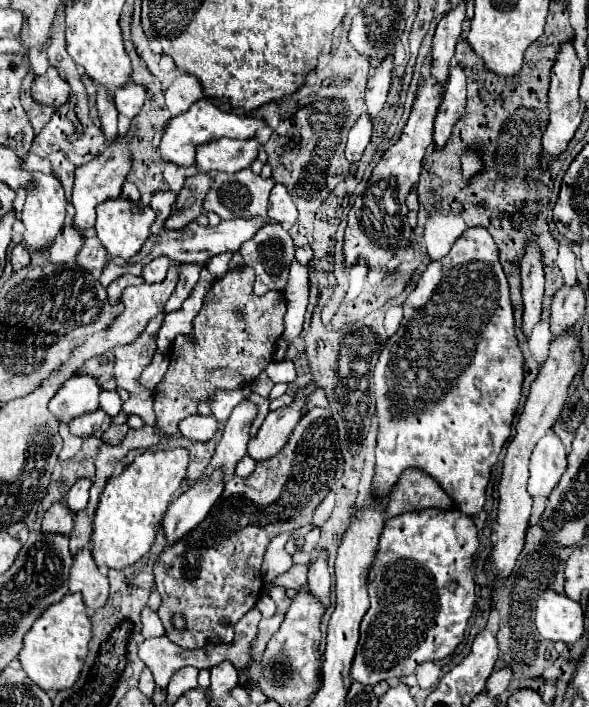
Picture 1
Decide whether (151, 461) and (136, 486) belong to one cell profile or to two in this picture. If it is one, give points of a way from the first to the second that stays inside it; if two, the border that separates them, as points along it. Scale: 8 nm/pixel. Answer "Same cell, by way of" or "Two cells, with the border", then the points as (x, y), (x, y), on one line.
Same cell, by way of (145, 474)

